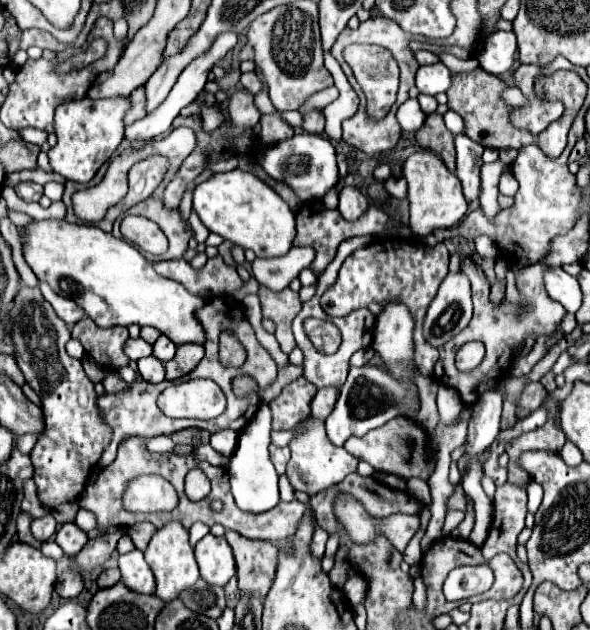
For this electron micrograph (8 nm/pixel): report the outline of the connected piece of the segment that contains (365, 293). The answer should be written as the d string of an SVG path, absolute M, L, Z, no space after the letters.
M404 238L376 240L370 246L356 250L344 260L336 284L322 294L322 308L330 316L346 316L350 310L368 306L370 302L378 302L378 304L384 304L390 300L404 302L416 316L416 330L414 330L416 366L420 374L432 376L432 368L438 360L438 350L426 342L422 328L424 328L426 306L430 306L430 302L434 300L434 294L438 292L440 282L448 274L448 258L450 258L450 252L444 244L426 246L422 242L410 242Z

